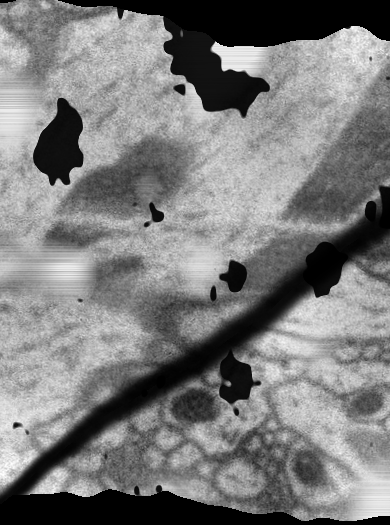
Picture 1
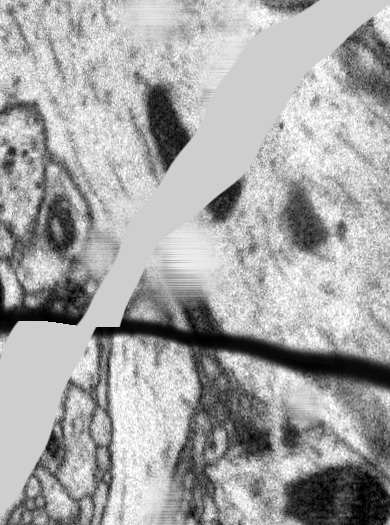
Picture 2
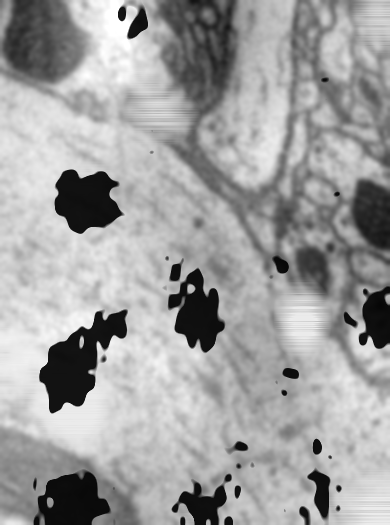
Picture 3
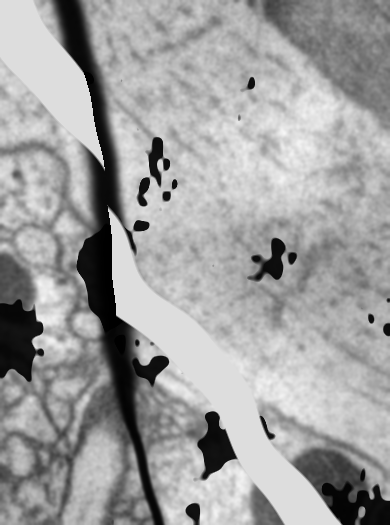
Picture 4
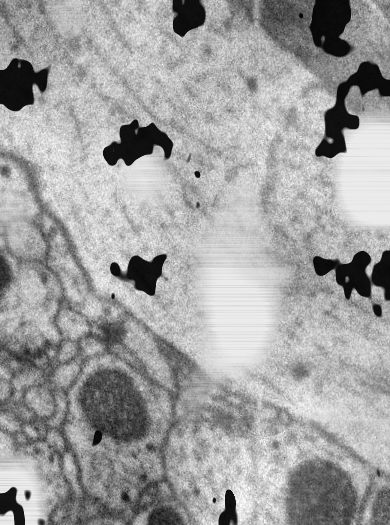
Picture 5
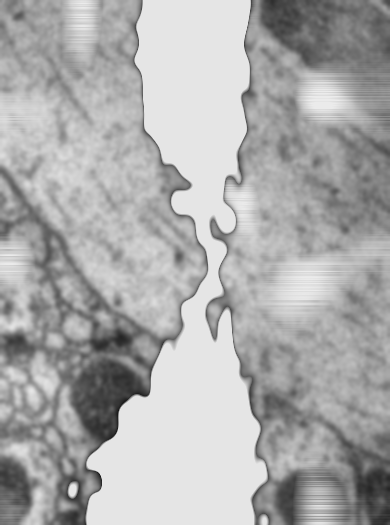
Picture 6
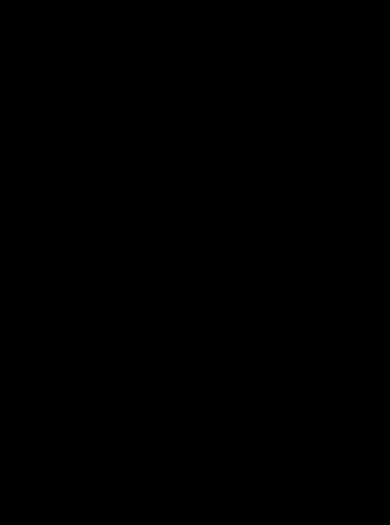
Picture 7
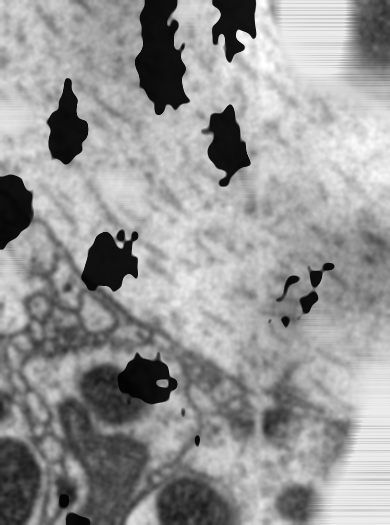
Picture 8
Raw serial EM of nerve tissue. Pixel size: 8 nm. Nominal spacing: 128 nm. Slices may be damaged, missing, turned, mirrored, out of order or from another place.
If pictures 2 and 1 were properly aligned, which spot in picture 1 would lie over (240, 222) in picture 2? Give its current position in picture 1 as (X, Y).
(139, 254)

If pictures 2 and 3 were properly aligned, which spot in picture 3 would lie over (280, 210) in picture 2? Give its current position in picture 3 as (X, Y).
(135, 351)

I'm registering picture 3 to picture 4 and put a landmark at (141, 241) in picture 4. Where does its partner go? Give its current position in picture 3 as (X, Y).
(237, 271)

